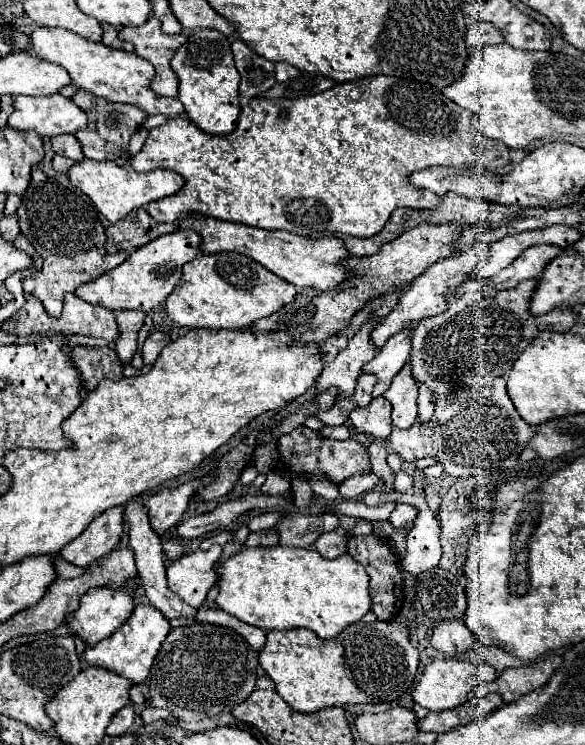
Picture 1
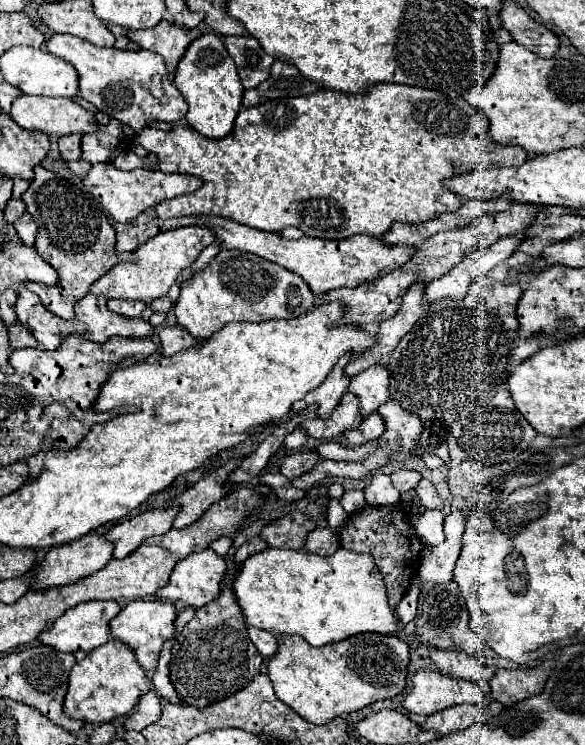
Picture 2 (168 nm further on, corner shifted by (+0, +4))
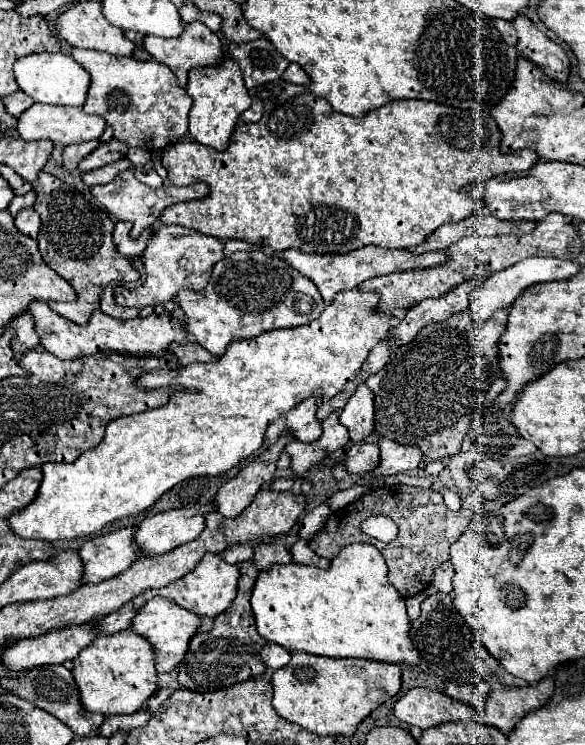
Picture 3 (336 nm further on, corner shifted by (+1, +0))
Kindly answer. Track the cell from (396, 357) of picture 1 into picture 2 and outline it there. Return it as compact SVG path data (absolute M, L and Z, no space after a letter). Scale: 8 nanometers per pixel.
M373 365L359 373L355 379L351 379L349 393L353 393L359 399L359 417L365 419L367 415L375 413L389 397L387 393L389 373L383 365Z

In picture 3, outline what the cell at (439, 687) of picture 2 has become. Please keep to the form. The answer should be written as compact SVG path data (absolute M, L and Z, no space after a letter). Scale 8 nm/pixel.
M414 687L394 703L394 715L408 725L428 729L448 721L472 721L476 711L474 707L454 701L440 691Z

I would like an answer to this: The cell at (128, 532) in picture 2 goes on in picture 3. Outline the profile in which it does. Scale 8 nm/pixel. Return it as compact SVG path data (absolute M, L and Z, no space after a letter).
M136 525L86 541L80 547L84 559L84 583L98 583L126 571L138 559Z

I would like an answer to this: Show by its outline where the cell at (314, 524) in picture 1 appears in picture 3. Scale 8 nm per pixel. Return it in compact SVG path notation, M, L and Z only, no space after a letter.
M258 543L254 547L254 563L258 569L268 569L274 563L290 563L292 553L280 543Z

